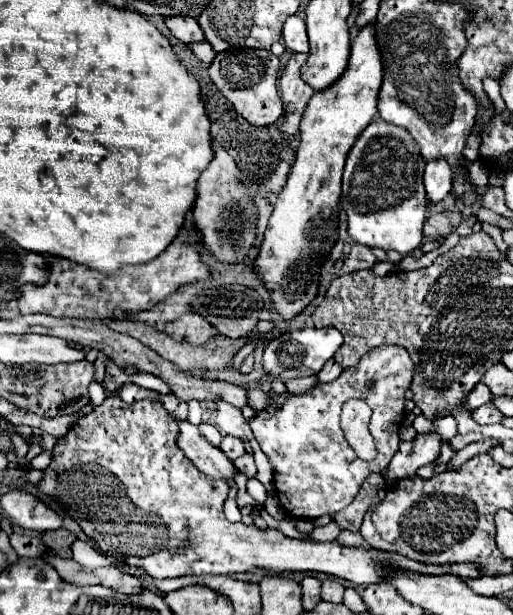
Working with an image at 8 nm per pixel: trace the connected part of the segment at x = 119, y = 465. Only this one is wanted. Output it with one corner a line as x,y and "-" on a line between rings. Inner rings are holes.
111,395
107,397
99,407
95,407
89,415
81,417
65,437
61,437
57,441
57,445
53,447
53,459
49,463
49,467
43,471
43,479
37,483
37,489
45,495
51,495
55,497
55,501
61,505
61,509
79,523
79,527
85,531
87,537
91,537
99,549
107,555
107,557
113,557
113,561
117,563
125,563
125,565
131,565
131,567
139,567
141,571
145,571
147,575
155,577
155,579
167,579
167,577
183,577
183,575
203,575
203,573
211,573
211,575
227,575
227,573
239,573
239,571
251,571
251,567
263,567
267,569
269,573
281,573
281,571
313,571
313,573
327,573
327,575
335,575
335,577
341,577
341,579
347,579
355,585
371,585
371,583
379,583
381,577
383,577
383,567
397,567
397,569
409,569
409,571
417,571
417,573
433,573
433,575
441,575
441,573
451,573
451,575
457,575
461,579
467,579
467,577
479,577
475,565
471,563
455,563
455,565
423,565
423,563
417,563
417,561
411,561
403,555
397,555
397,553
385,553
385,551
377,551
377,549
371,549
371,547
343,547
339,543
313,543
313,541
301,541
301,539
291,539
291,537
285,537
281,531
275,531
275,529
269,529
269,531
261,531
257,529
255,525
243,525
243,523
231,523
227,521
225,513
223,513
223,503
227,499
227,493
229,493
229,487
225,481
215,481
207,475
203,475
201,471
197,471
193,467
193,463
183,455
183,451
179,449
177,445
177,437
179,437
179,427
177,427
177,421
169,415
169,411
163,407
161,401
149,401
149,399
143,399
143,401
135,401
133,405
127,405
125,401
121,401
117,395
-
171,541
173,543
179,543
183,541
181,547
177,549
171,549

